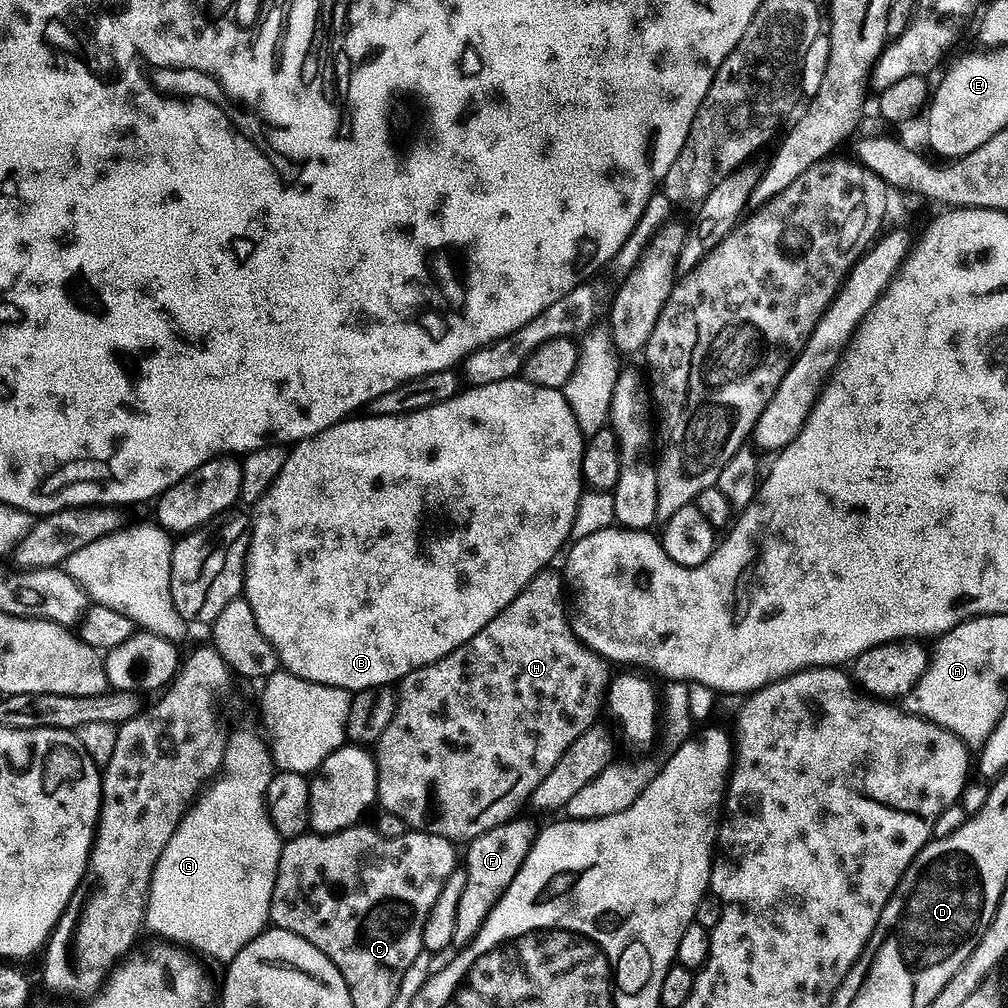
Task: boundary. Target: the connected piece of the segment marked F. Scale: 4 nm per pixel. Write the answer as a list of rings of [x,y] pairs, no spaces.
[[[513,818],[503,824],[486,830],[481,836],[472,837],[468,848],[468,861],[462,864],[466,874],[466,890],[462,890],[462,898],[458,898],[458,914],[454,914],[453,945],[464,949],[476,937],[480,927],[490,914],[490,910],[502,898],[506,886],[518,874],[526,854],[532,849],[534,827],[528,820]]]

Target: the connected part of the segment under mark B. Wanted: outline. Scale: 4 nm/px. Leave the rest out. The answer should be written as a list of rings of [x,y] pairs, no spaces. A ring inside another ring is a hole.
[[[513,378],[502,382],[480,382],[477,385],[477,388],[465,387],[454,398],[446,398],[446,402],[438,402],[438,406],[426,406],[424,409],[416,409],[413,412],[398,413],[393,416],[356,414],[347,420],[339,420],[334,426],[330,426],[310,438],[298,440],[288,448],[286,466],[282,466],[282,470],[278,470],[278,478],[274,478],[270,490],[266,494],[262,494],[262,498],[254,505],[252,547],[248,549],[248,561],[244,567],[244,591],[242,593],[243,599],[250,602],[250,610],[254,610],[254,620],[258,622],[258,628],[262,630],[262,634],[266,634],[266,638],[274,646],[283,671],[294,674],[298,678],[306,678],[310,682],[322,682],[326,686],[344,688],[350,694],[360,692],[364,688],[383,688],[395,685],[403,680],[406,674],[410,674],[430,662],[438,662],[438,658],[450,654],[458,646],[462,646],[470,638],[474,638],[474,634],[478,634],[478,630],[482,630],[486,626],[486,622],[494,619],[538,573],[545,571],[551,565],[548,563],[556,555],[558,555],[557,557],[561,555],[562,549],[569,543],[572,535],[572,523],[574,522],[574,514],[578,510],[580,493],[586,488],[583,474],[586,437],[582,434],[582,430],[574,418],[574,410],[570,410],[561,389],[531,384],[530,381],[523,378]]]

